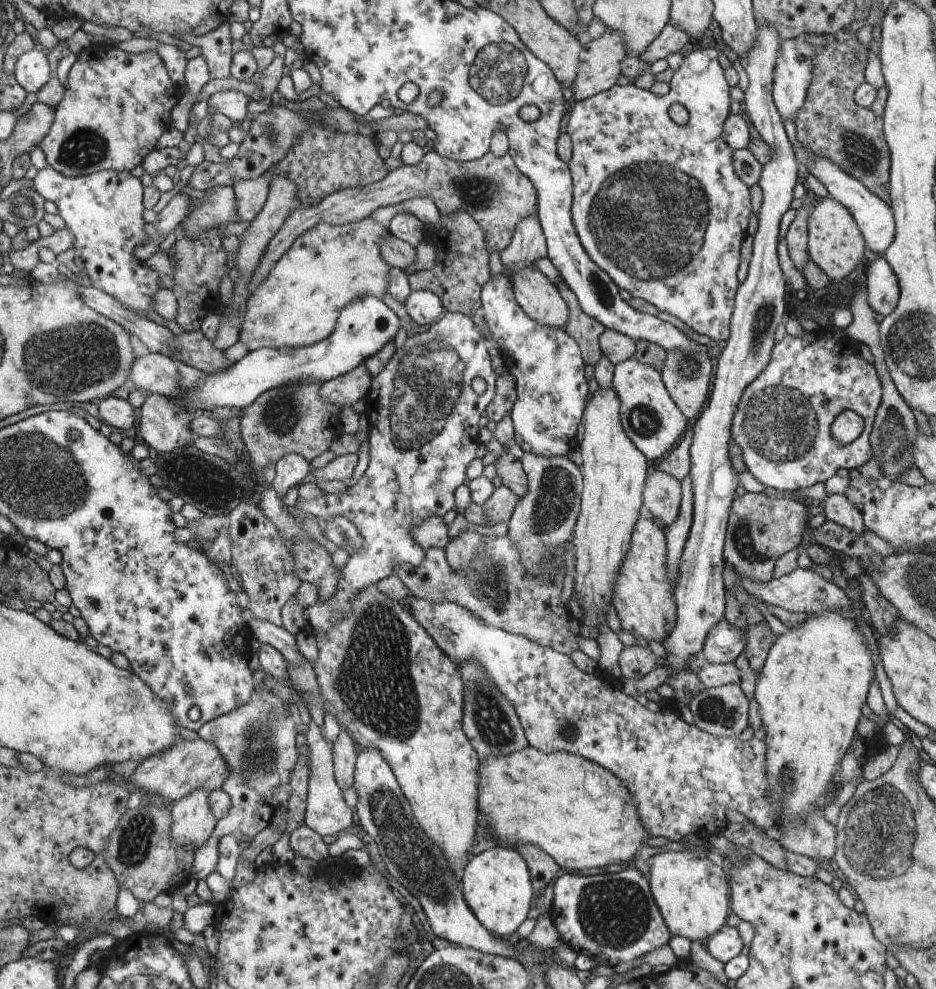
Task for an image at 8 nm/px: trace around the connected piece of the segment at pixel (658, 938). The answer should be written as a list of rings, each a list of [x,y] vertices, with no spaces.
[[[634,866],[622,872],[606,872],[592,876],[565,873],[559,875],[553,887],[554,896],[549,915],[556,925],[558,934],[562,936],[562,942],[578,955],[585,954],[600,965],[613,967],[634,958],[642,958],[648,952],[664,948],[664,944],[670,938],[660,908],[656,908],[657,901],[652,900],[653,894],[650,894],[648,880]]]

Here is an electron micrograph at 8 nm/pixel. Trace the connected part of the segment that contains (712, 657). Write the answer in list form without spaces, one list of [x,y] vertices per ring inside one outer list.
[[[722,620],[706,636],[701,656],[710,664],[733,663],[743,652],[746,643],[747,638],[740,628]]]

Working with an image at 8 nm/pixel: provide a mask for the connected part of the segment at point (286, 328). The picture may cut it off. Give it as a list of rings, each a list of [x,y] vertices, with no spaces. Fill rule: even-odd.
[[[371,216],[350,224],[332,226],[320,222],[300,234],[292,246],[270,270],[268,278],[256,288],[256,292],[247,300],[246,315],[239,332],[239,342],[253,351],[262,347],[300,348],[324,340],[334,332],[342,310],[350,302],[365,296],[383,299],[388,293],[389,271],[391,267],[384,262],[380,254],[380,240],[388,238],[389,228],[375,221]]]

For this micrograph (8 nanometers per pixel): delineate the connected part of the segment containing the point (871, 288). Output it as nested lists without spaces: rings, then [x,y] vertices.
[[[883,255],[876,257],[865,272],[866,294],[875,313],[888,316],[895,311],[900,298],[897,276]]]

